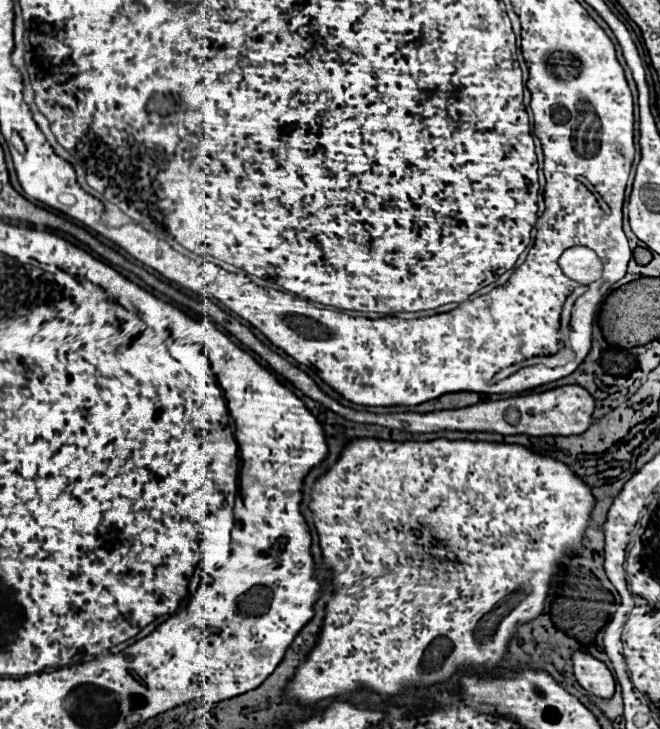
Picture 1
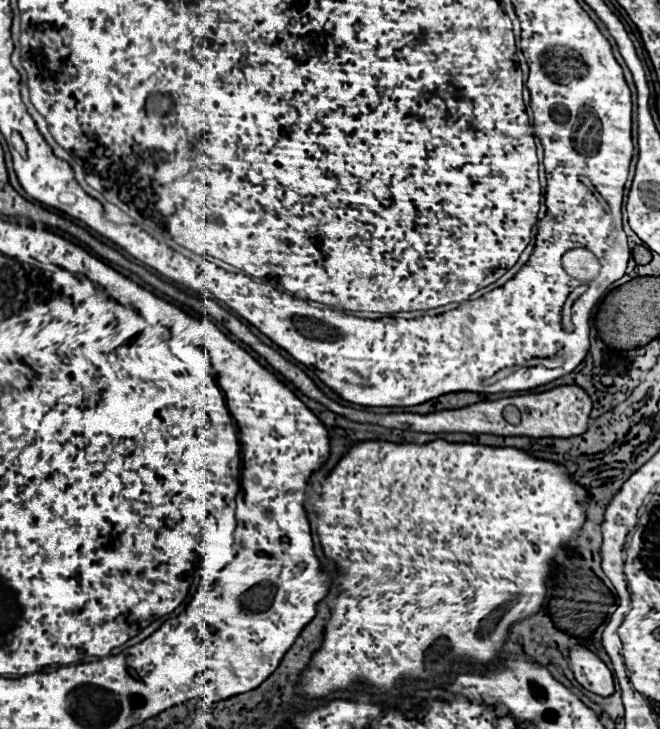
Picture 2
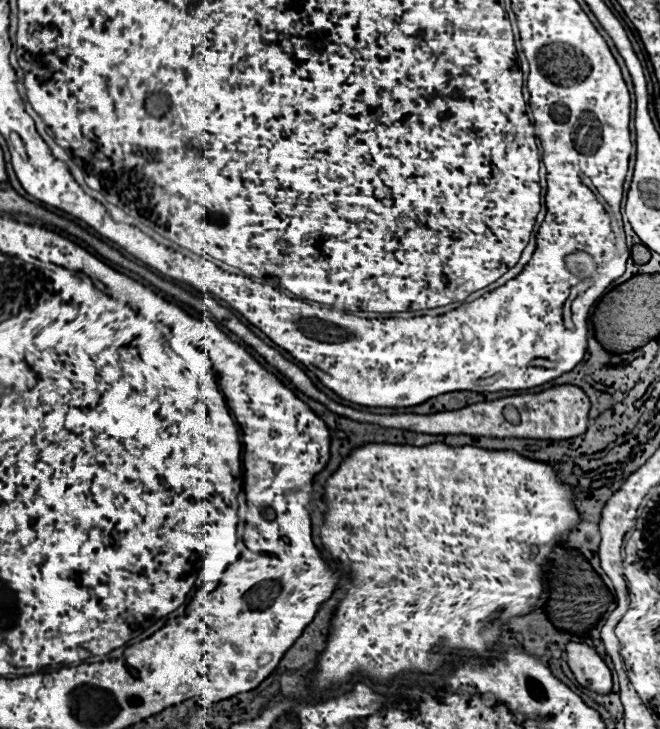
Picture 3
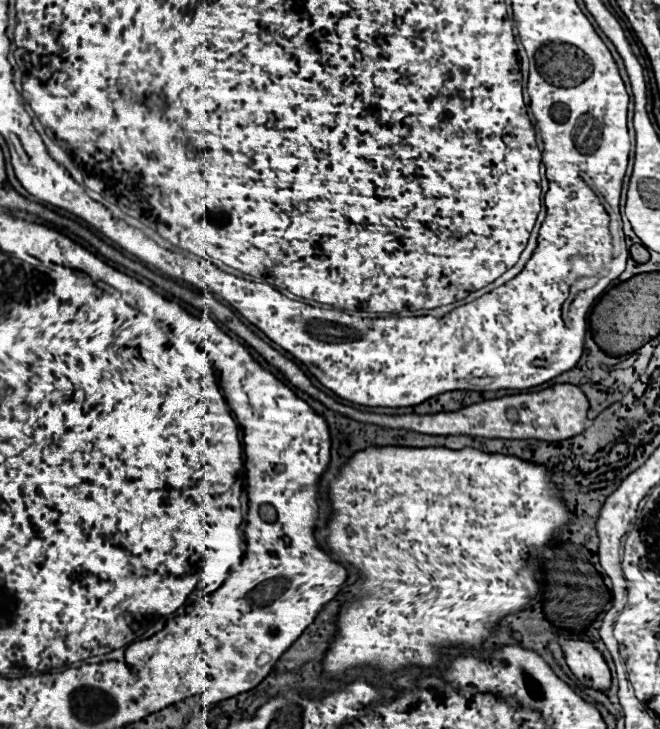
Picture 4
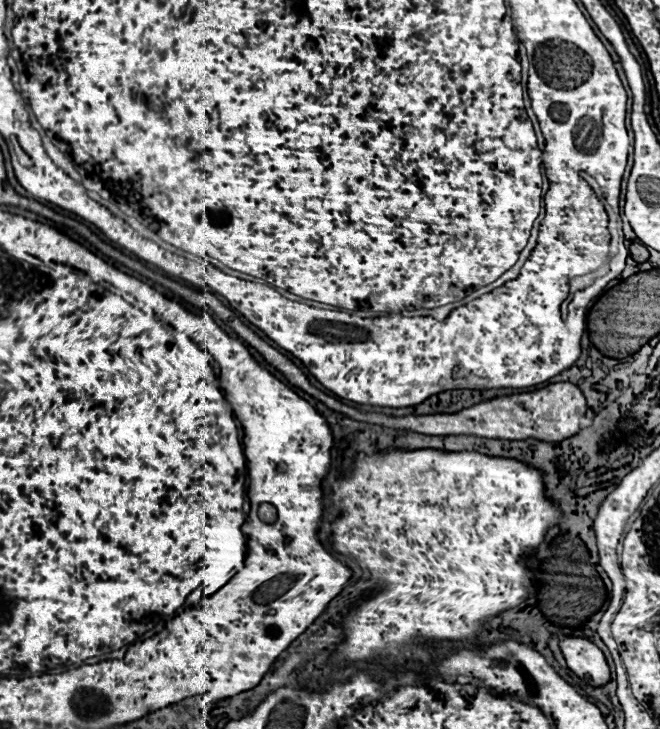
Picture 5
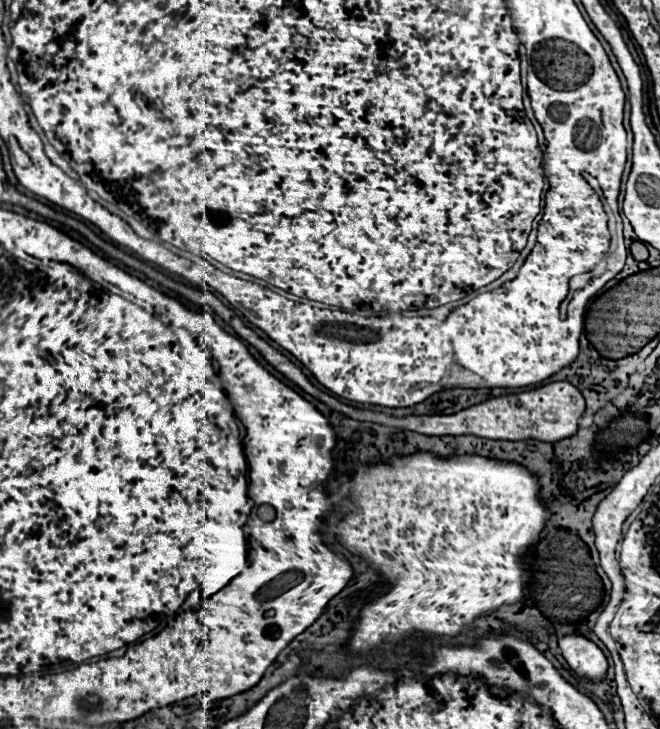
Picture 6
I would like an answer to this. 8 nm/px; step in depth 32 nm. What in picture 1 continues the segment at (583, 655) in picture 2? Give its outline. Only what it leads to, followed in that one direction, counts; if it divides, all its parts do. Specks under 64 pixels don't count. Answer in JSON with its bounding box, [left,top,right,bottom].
[572,650,616,698]

